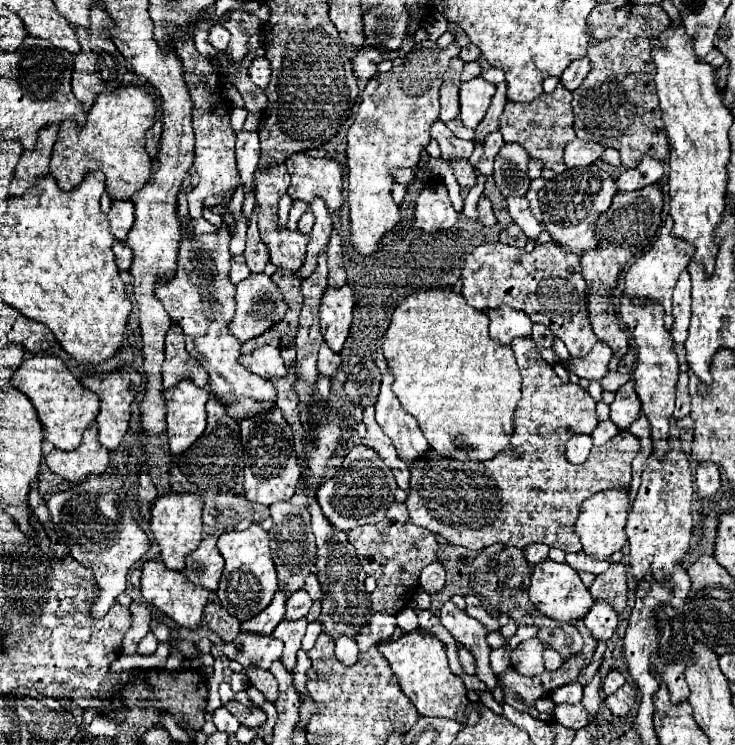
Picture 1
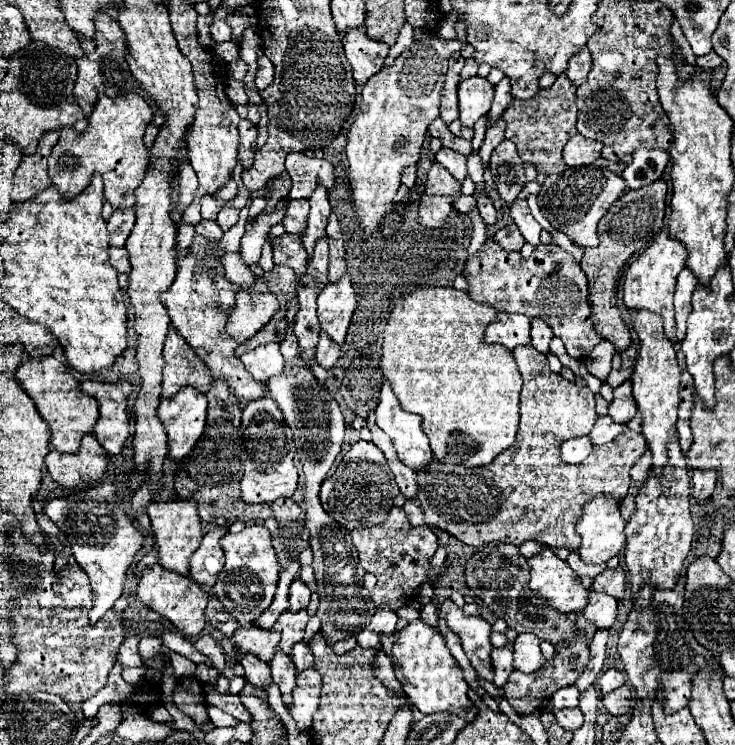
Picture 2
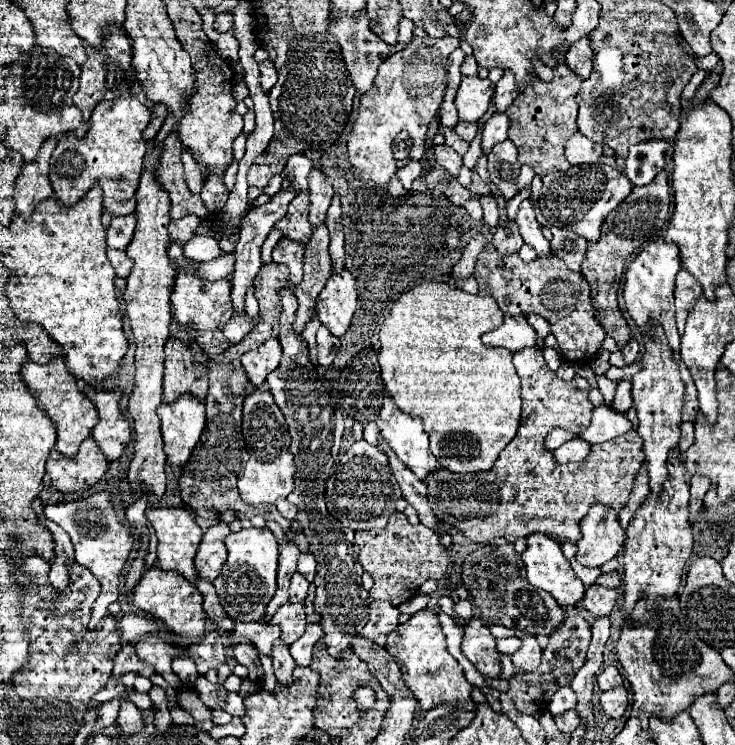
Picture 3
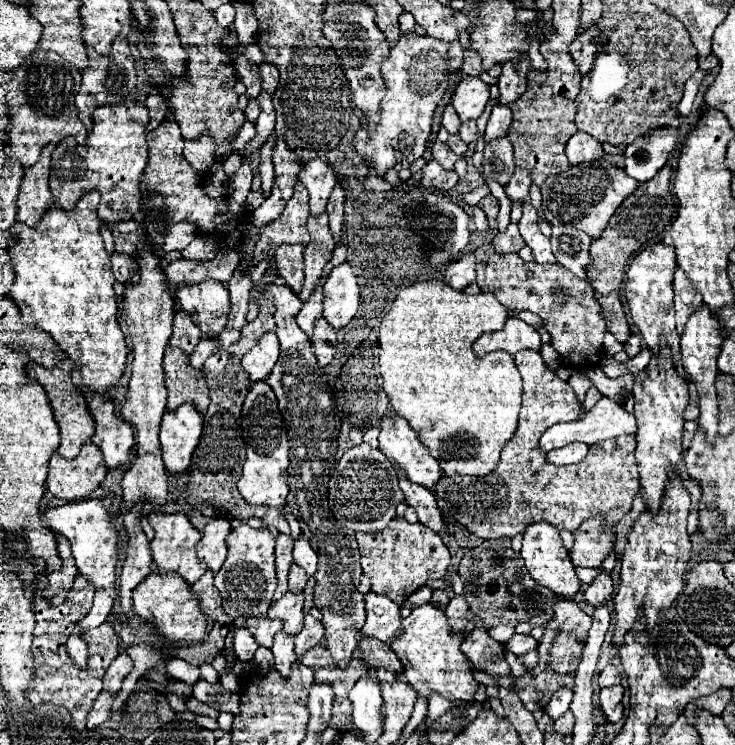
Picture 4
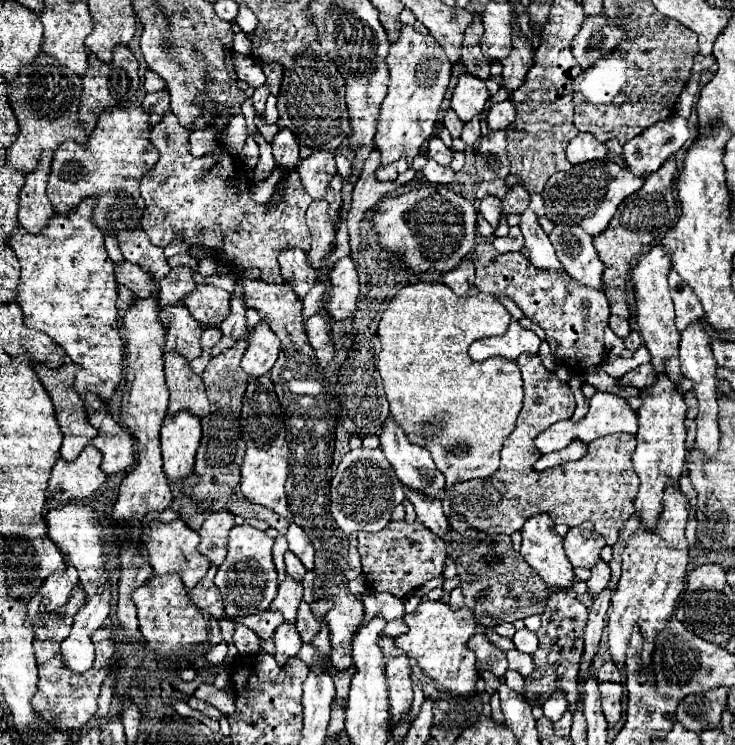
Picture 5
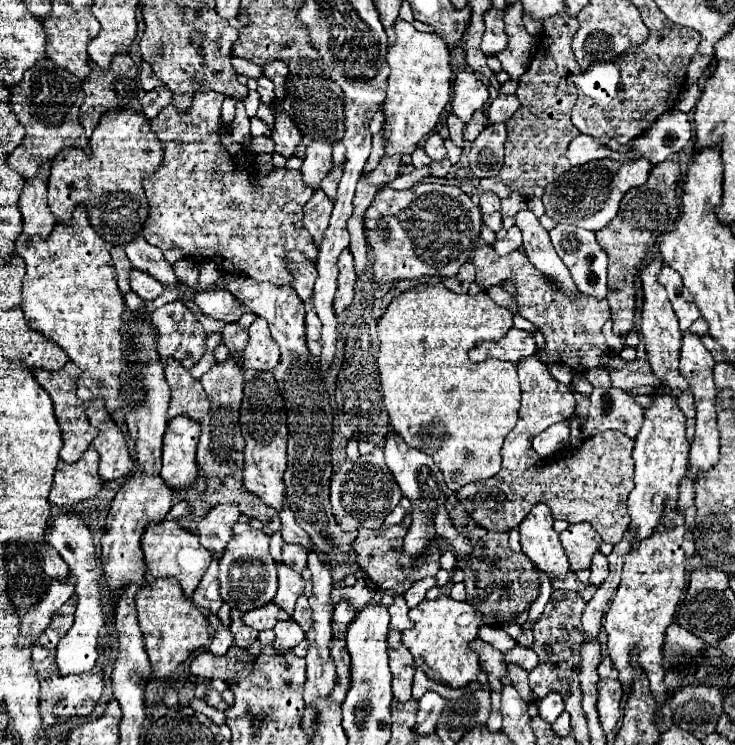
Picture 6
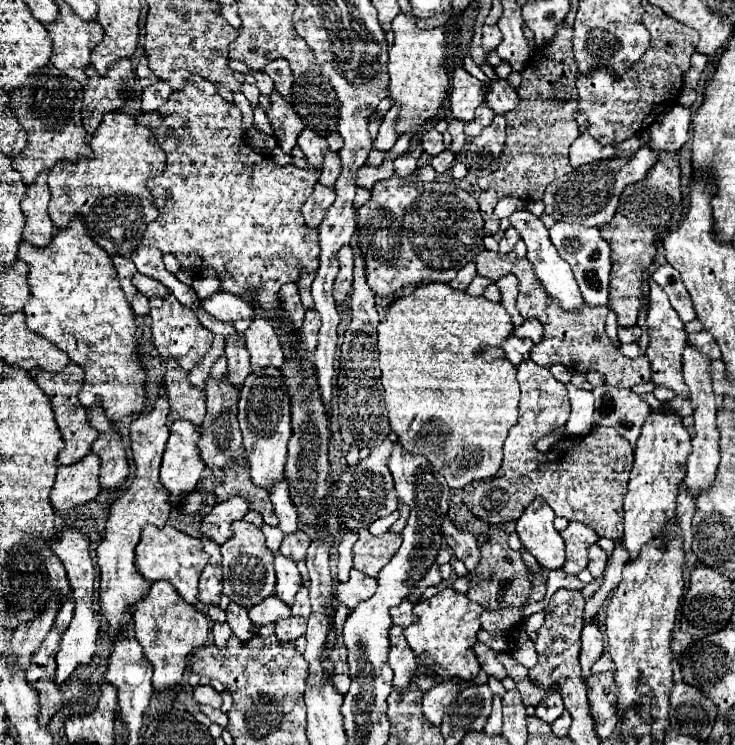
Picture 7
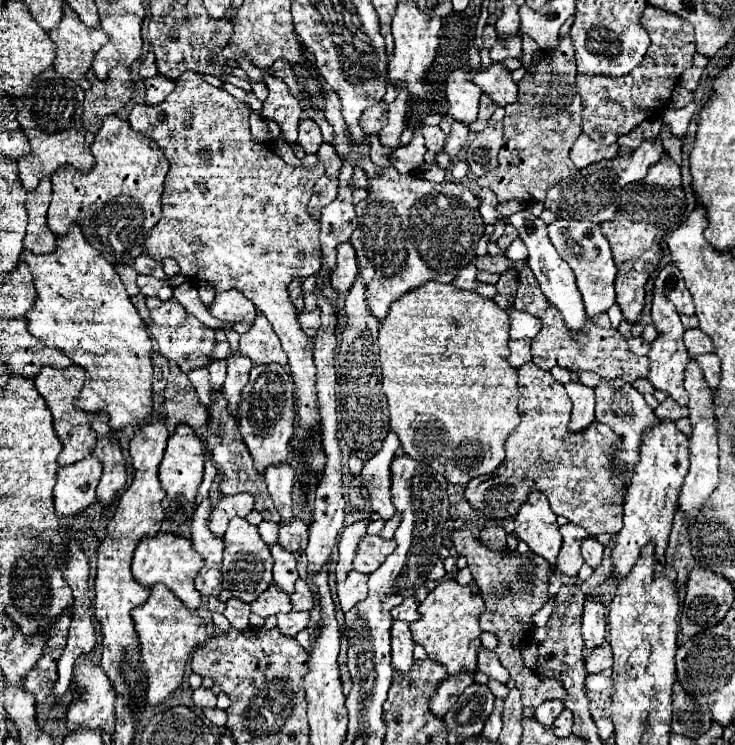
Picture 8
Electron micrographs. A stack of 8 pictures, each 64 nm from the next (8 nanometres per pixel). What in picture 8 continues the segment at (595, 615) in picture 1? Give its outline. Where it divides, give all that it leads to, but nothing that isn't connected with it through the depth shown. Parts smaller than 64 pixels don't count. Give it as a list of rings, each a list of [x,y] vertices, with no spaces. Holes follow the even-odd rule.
[[[588,538],[584,540],[584,548],[582,548],[582,556],[586,560],[586,564],[596,570],[602,562],[602,556],[604,556],[604,546],[596,540],[596,538]]]

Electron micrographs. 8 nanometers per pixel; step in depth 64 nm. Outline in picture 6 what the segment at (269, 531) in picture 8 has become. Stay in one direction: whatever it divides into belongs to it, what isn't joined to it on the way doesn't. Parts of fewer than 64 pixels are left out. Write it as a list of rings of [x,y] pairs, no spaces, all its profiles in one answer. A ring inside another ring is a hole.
[[[278,532],[274,536],[270,536],[270,554],[276,564],[280,564],[280,560],[282,560],[282,544],[284,544],[284,540]]]

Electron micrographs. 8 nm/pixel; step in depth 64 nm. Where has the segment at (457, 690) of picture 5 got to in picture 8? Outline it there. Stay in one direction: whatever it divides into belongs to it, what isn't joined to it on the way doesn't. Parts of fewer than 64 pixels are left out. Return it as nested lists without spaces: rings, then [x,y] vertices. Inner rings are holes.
[[[440,580],[440,584],[418,606],[420,620],[410,624],[412,642],[420,644],[428,658],[442,664],[448,674],[476,672],[476,654],[480,644],[480,614],[484,612],[484,600],[472,596],[470,586],[460,586],[454,580]]]

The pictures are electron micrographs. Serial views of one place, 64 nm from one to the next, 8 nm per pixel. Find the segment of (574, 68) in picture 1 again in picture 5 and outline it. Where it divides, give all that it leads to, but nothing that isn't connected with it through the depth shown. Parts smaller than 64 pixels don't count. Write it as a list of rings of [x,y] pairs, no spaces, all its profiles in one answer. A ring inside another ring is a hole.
[[[590,16],[584,20],[578,36],[572,40],[572,54],[582,70],[588,70],[598,56],[610,56],[626,32],[612,24],[606,16]]]

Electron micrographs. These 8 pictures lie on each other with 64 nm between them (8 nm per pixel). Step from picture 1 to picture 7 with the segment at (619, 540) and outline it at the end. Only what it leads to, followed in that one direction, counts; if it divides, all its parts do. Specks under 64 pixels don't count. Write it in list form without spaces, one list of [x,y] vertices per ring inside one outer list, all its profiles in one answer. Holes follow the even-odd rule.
[[[570,522],[566,530],[560,532],[564,544],[566,544],[566,564],[564,572],[578,574],[588,566],[588,548],[598,542],[598,534],[592,532],[586,524]]]

